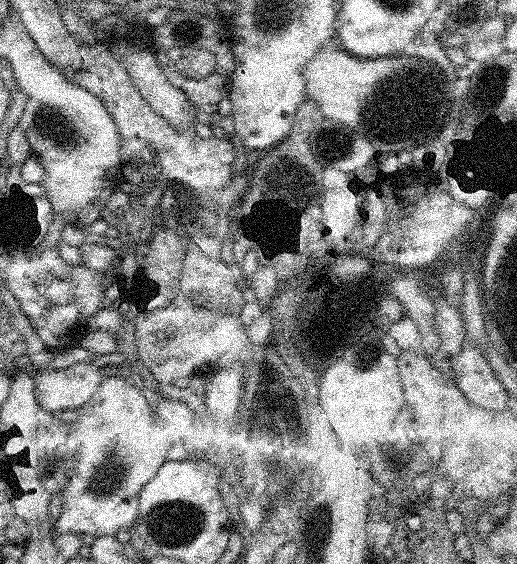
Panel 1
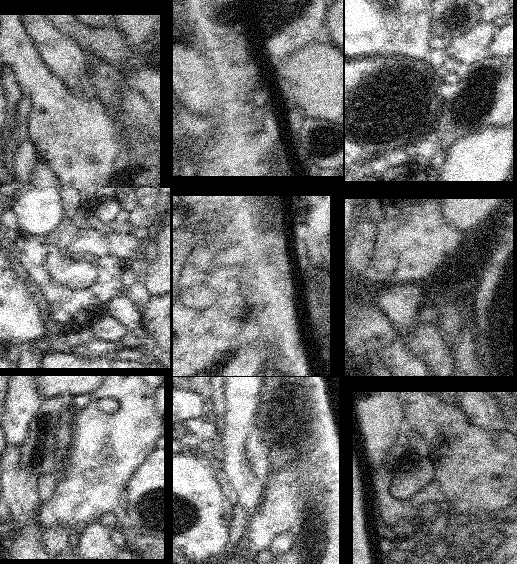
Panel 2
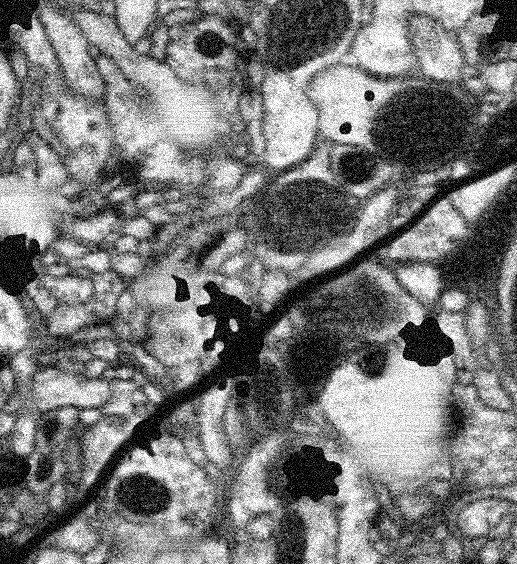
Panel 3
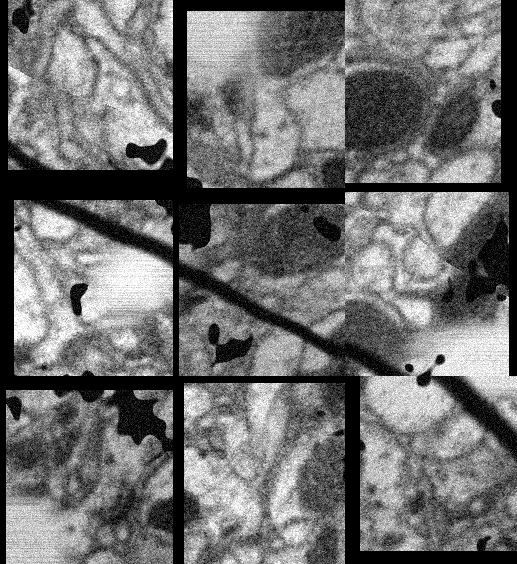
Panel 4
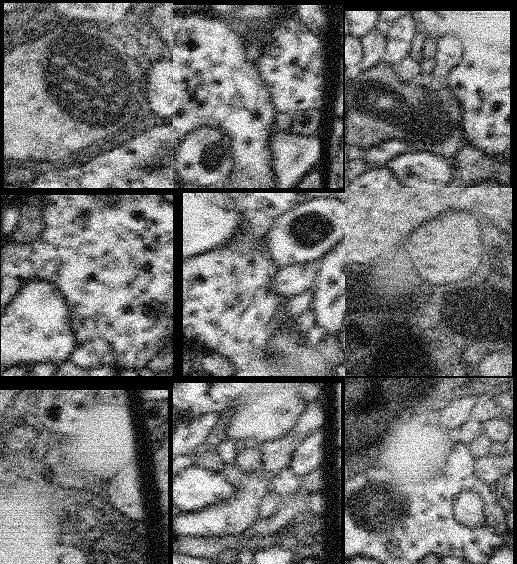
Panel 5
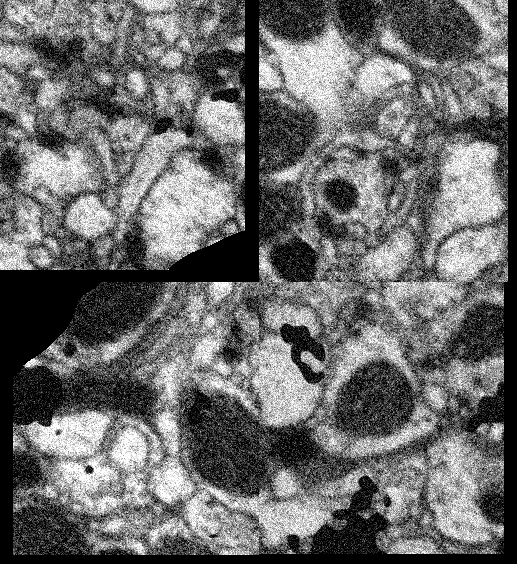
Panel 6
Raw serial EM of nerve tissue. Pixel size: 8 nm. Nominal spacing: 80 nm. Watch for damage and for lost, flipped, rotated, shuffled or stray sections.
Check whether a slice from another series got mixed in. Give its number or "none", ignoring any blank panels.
5

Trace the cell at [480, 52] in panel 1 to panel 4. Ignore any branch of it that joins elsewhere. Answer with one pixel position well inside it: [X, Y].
[445, 54]

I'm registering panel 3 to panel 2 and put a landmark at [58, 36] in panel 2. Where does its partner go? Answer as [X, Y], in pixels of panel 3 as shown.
[64, 21]

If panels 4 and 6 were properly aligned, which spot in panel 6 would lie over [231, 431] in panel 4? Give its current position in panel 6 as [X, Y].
[399, 506]

